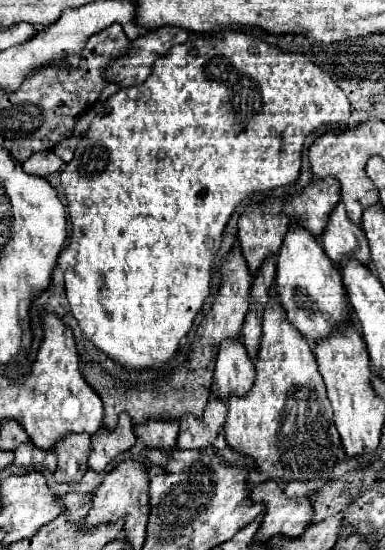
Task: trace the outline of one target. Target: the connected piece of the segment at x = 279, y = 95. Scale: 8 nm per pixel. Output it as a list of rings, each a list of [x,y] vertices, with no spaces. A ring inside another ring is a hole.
[[[221,31],[215,37],[195,37],[183,45],[171,47],[171,51],[153,65],[153,73],[141,87],[123,87],[107,99],[105,107],[89,125],[89,131],[79,141],[75,157],[61,171],[61,187],[65,191],[67,211],[71,219],[71,239],[59,255],[59,265],[63,265],[65,269],[67,301],[83,335],[123,369],[147,371],[159,365],[167,365],[177,357],[179,341],[191,331],[197,313],[203,309],[205,299],[211,295],[211,265],[221,249],[223,231],[233,211],[245,199],[251,199],[253,193],[293,185],[299,177],[301,149],[307,135],[331,125],[347,125],[351,117],[349,101],[345,93],[333,83],[333,79],[305,55],[281,49],[275,43],[279,39],[281,37],[271,37],[259,31]]]

